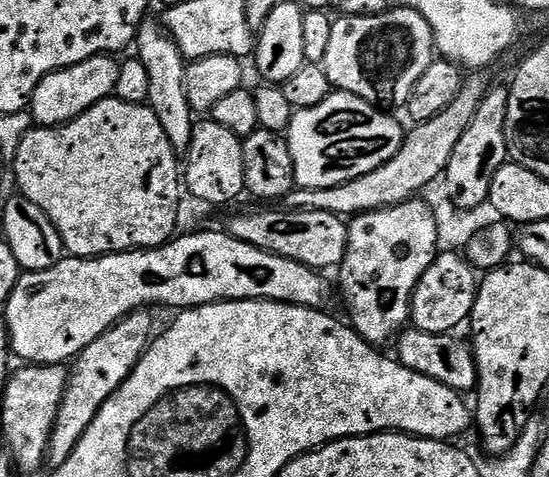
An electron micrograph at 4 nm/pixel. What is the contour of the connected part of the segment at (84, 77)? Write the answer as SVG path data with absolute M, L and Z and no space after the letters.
M116 56L92 57L78 65L55 71L38 83L33 96L27 102L32 120L41 127L65 125L83 115L100 101L108 101L115 94L115 83L119 81L119 61Z

